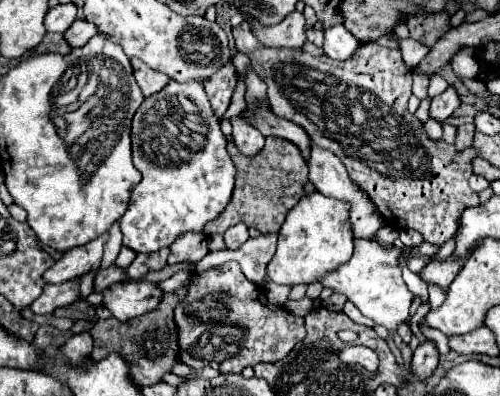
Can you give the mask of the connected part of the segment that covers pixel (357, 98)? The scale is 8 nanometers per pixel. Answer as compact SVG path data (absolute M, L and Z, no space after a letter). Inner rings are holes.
M246 21L234 27L232 33L236 39L236 49L250 57L252 69L266 81L272 113L304 127L318 147L338 155L350 177L370 193L390 227L416 229L422 233L426 243L436 247L442 247L454 237L460 211L480 203L478 193L474 193L468 185L472 175L470 163L476 157L476 151L472 147L466 151L456 151L454 145L448 145L442 139L428 139L422 123L408 111L408 99L412 95L412 67L404 63L398 49L366 43L356 51L358 55L354 59L338 63L326 55L312 57L302 49L262 47Z

